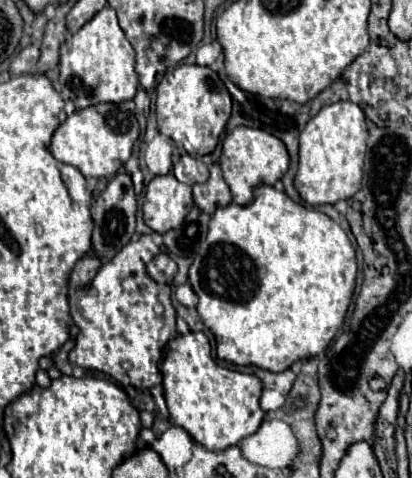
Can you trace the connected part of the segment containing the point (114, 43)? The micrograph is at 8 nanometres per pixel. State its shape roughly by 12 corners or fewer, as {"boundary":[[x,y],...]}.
{"boundary":[[106,7],[60,47],[86,109],[136,95],[134,49]]}

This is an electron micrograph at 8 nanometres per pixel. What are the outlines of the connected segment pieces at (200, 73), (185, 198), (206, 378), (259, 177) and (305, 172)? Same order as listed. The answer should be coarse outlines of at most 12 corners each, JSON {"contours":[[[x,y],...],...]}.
{"contours":[[[210,67],[156,87],[156,121],[190,155],[214,151],[232,99]],[[174,173],[148,183],[144,223],[156,233],[180,227],[192,187]],[[204,333],[168,341],[170,423],[210,451],[252,435],[262,381]],[[236,127],[220,167],[234,203],[288,171],[286,145],[264,129]],[[352,101],[299,135],[294,187],[308,205],[350,199],[368,127]]]}

